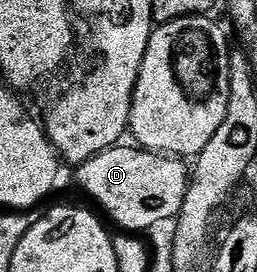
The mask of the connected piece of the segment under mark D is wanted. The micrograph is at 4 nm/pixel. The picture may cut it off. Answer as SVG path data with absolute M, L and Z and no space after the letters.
M124 146L109 147L107 151L79 164L75 171L81 189L97 203L95 206L105 216L108 214L120 226L117 228L125 232L144 233L140 231L166 221L173 222L188 192L190 175L187 164L173 156Z

